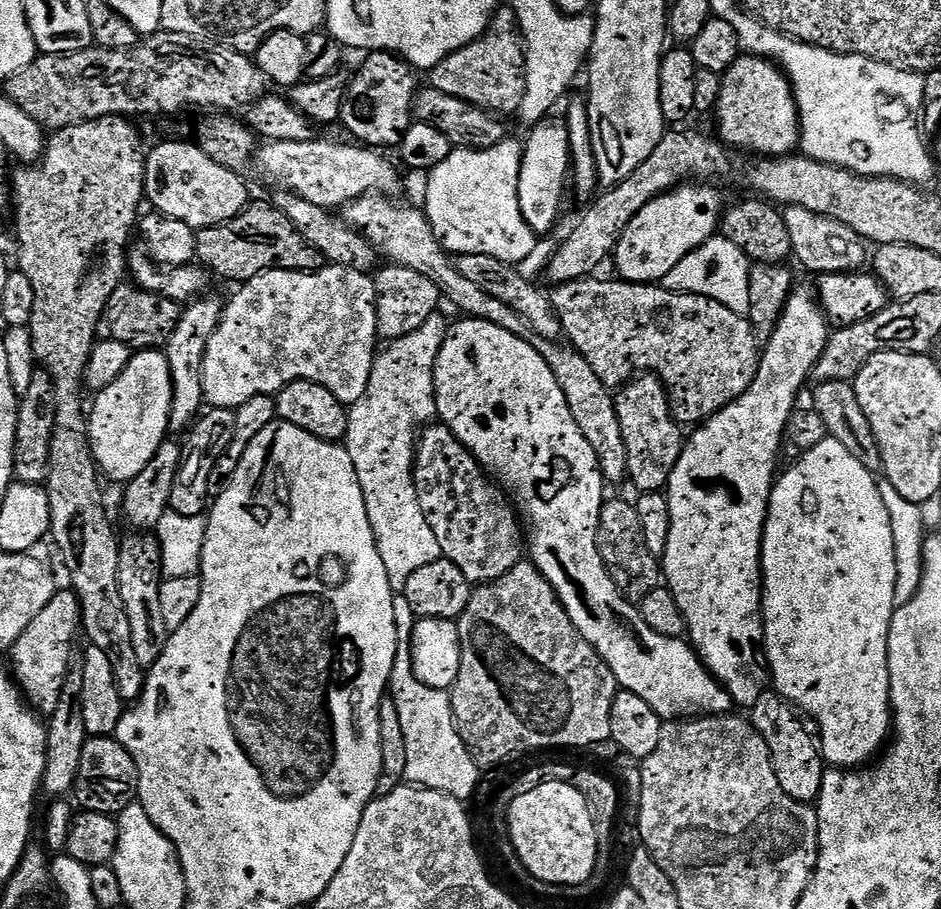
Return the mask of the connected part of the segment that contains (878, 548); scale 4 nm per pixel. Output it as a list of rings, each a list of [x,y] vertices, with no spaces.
[[[829,438],[815,444],[809,452],[803,453],[799,458],[801,460],[785,476],[783,473],[777,479],[772,489],[772,499],[768,501],[768,521],[764,524],[762,567],[764,570],[764,648],[766,649],[766,663],[770,669],[771,679],[774,681],[775,691],[786,697],[787,700],[791,700],[797,708],[803,710],[809,717],[817,716],[820,719],[818,735],[824,749],[825,761],[829,765],[839,766],[844,770],[852,770],[857,766],[867,765],[885,747],[886,741],[894,728],[892,675],[888,669],[888,635],[892,625],[892,615],[895,614],[898,607],[896,603],[898,562],[896,561],[894,526],[890,520],[890,510],[884,501],[881,485],[876,485],[876,480],[872,477],[875,476],[873,469],[869,468],[849,445],[843,444],[841,440]]]

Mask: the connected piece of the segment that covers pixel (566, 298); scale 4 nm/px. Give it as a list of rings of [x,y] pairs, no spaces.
[[[619,278],[596,279],[555,285],[550,295],[552,307],[560,318],[563,333],[569,336],[571,347],[588,359],[609,390],[619,389],[633,379],[632,368],[637,368],[635,371],[640,374],[655,374],[668,389],[676,421],[682,426],[699,426],[746,394],[760,375],[762,344],[747,315],[730,310],[714,298],[693,292],[672,292],[656,284],[629,284]]]

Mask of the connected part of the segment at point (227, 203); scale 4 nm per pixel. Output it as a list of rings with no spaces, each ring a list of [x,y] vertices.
[[[168,140],[147,153],[144,175],[147,203],[152,203],[159,215],[178,218],[178,222],[186,222],[186,226],[197,230],[224,224],[248,207],[248,184],[241,173],[231,172],[203,152],[199,143],[191,143]]]

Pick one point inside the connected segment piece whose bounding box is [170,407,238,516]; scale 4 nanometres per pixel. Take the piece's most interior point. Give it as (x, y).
(212, 433)

